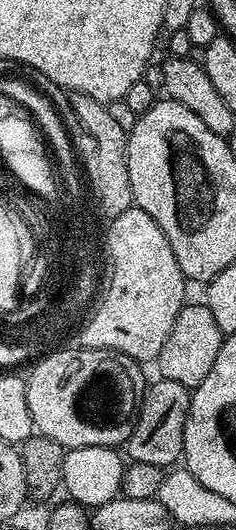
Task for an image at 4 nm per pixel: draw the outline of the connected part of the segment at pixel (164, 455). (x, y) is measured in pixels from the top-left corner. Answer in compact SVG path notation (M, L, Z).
M163 377L147 388L144 399L140 403L140 412L136 414L136 424L126 444L127 458L131 462L145 462L168 469L175 459L184 454L184 430L188 420L189 388L178 385L178 381L170 381Z

